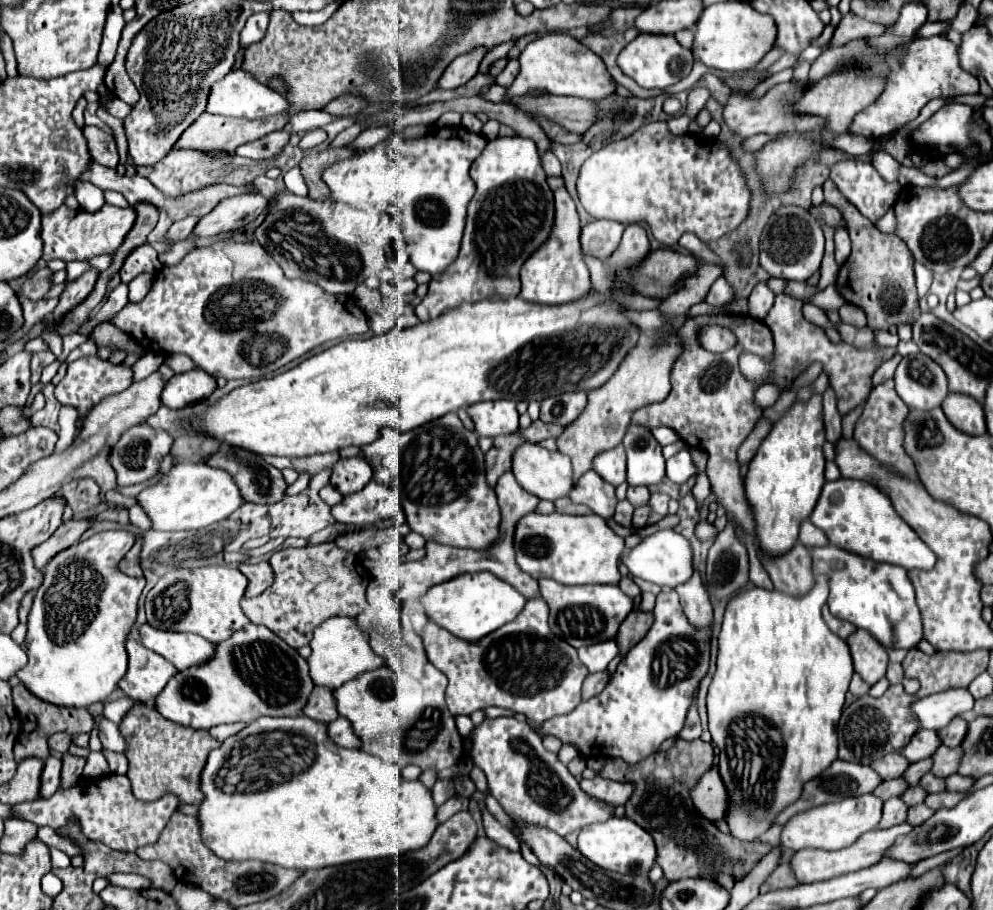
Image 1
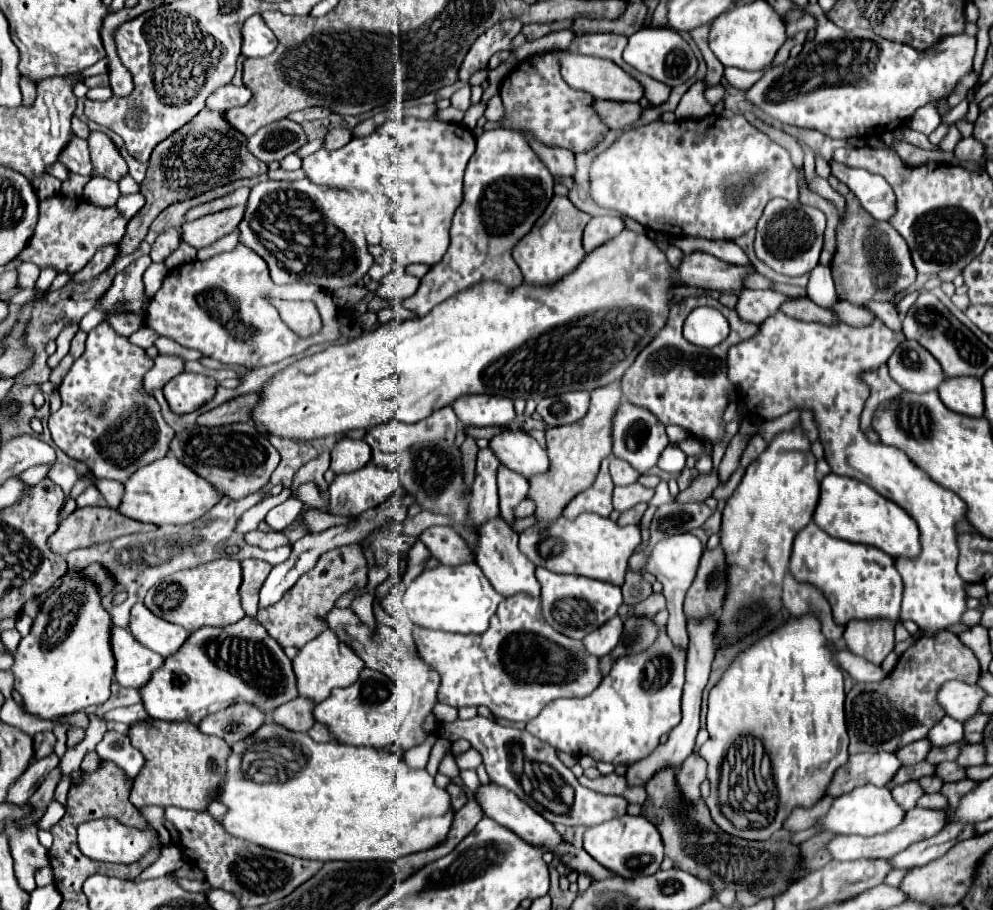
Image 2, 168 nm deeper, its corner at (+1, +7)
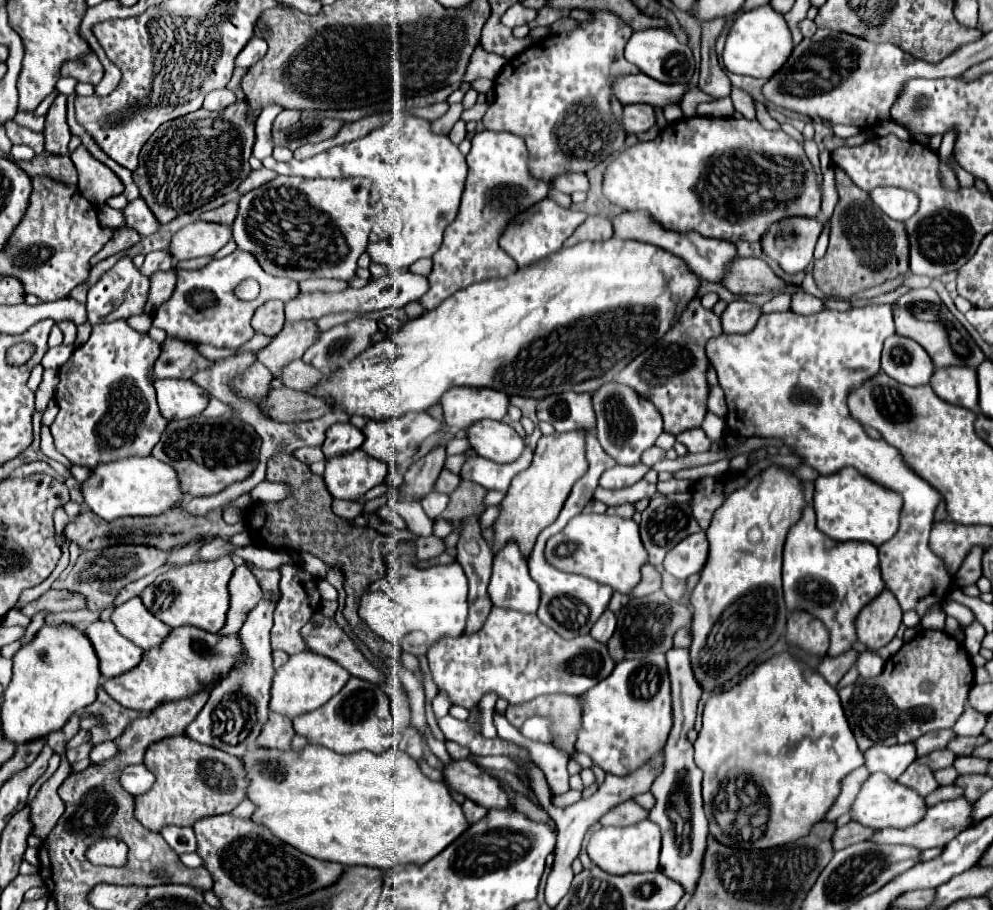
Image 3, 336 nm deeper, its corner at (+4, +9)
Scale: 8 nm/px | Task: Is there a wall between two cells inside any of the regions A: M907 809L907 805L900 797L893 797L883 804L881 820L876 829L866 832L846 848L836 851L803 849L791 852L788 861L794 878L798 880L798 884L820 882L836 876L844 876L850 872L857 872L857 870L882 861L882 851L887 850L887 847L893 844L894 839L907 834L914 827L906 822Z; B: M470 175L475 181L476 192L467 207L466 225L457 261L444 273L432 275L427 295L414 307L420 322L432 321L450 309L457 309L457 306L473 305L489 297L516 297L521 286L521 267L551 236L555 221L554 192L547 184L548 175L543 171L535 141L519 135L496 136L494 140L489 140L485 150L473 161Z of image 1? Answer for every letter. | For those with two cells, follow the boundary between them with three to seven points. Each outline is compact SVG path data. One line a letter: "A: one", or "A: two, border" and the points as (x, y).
A: two, border (905, 822), (903, 821), (887, 828), (876, 829)
B: one

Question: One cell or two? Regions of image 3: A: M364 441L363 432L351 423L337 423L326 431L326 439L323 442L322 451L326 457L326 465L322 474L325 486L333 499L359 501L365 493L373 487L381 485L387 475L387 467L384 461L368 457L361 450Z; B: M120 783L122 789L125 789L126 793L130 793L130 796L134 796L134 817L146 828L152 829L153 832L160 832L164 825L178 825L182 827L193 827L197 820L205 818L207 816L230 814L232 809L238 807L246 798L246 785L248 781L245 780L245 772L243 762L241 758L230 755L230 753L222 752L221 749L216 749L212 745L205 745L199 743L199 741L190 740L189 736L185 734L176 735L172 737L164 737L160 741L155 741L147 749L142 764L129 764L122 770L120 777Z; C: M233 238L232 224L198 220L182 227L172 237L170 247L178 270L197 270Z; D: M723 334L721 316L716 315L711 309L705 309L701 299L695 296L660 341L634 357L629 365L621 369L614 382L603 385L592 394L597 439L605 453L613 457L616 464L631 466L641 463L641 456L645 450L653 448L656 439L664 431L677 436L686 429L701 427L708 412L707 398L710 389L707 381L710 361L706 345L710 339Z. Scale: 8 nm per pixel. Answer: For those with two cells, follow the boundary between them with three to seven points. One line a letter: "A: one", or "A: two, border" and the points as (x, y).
A: two, border (360, 448), (352, 450), (347, 454), (326, 459)
B: two, border (142, 764), (154, 776), (154, 781), (147, 792), (134, 796)
C: two, border (211, 256), (203, 255), (175, 262)
D: two, border (614, 382), (630, 386), (646, 398), (660, 414), (664, 430)

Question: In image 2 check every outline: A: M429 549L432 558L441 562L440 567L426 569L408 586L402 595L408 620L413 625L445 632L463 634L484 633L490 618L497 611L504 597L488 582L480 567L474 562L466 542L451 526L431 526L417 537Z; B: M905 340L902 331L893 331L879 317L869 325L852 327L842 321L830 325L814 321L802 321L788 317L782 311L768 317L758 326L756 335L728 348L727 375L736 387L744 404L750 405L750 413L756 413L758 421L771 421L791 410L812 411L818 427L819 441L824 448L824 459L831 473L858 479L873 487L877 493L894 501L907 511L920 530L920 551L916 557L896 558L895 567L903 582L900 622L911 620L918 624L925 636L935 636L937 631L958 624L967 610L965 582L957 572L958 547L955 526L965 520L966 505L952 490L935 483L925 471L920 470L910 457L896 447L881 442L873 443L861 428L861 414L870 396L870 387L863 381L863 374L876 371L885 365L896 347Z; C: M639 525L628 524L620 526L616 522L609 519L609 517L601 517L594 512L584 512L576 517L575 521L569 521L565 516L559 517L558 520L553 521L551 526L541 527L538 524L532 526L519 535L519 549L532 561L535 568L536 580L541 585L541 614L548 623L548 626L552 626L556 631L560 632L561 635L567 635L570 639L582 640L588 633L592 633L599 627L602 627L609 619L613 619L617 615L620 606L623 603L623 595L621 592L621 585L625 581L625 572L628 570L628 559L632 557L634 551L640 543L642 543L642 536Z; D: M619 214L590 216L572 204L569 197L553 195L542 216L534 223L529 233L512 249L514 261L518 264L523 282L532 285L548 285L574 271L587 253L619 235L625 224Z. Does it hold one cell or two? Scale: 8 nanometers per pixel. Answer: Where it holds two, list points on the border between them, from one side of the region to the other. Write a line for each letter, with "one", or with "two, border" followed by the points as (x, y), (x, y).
A: two, border (473, 561), (457, 564), (441, 566)
B: one
C: two, border (536, 567), (538, 565), (544, 566), (554, 572), (574, 573), (620, 586)
D: two, border (593, 216), (582, 231), (581, 245), (586, 254)

